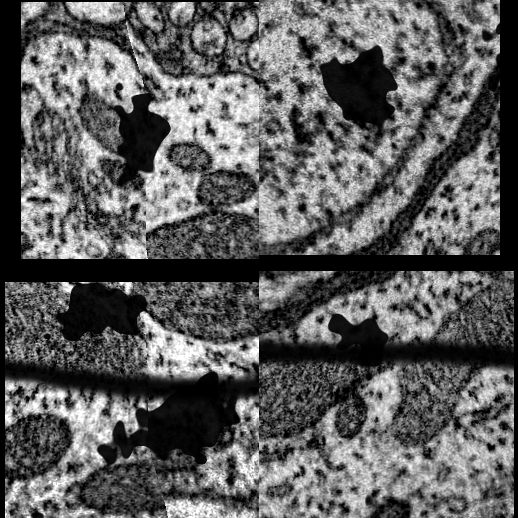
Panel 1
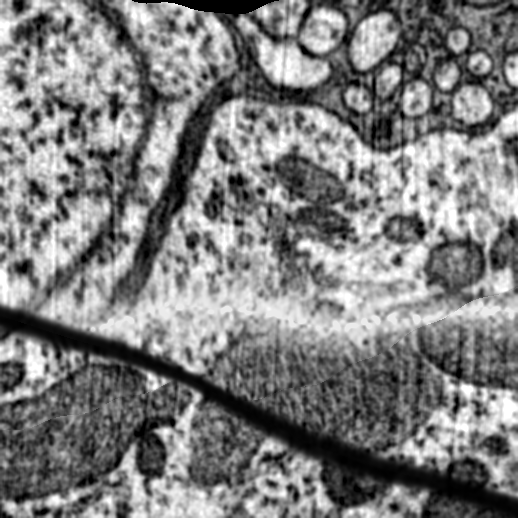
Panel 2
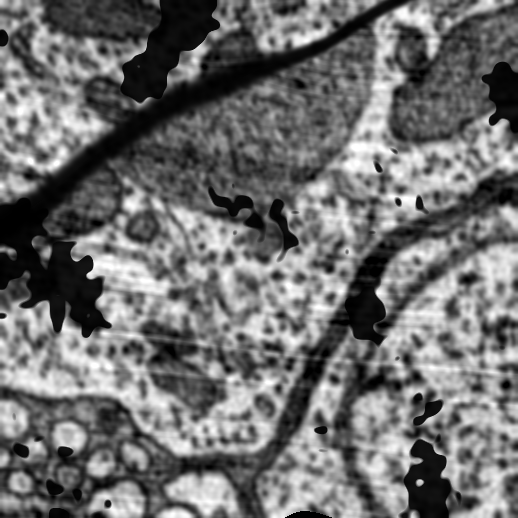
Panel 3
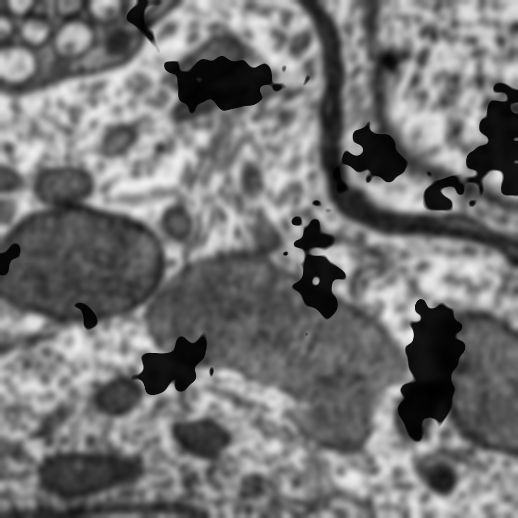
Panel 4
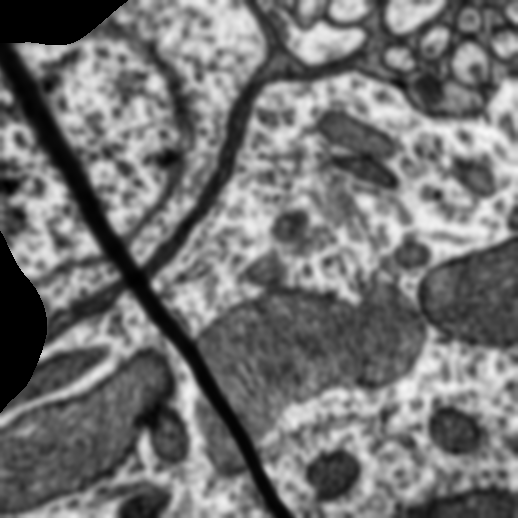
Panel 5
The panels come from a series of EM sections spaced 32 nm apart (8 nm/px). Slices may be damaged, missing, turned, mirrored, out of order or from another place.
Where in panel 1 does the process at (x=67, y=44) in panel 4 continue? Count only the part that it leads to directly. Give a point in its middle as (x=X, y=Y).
(x=210, y=40)

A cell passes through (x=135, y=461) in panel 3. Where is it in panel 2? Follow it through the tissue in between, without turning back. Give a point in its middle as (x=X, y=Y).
(x=356, y=97)

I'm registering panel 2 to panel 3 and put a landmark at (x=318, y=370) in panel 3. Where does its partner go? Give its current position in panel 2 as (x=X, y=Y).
(x=170, y=180)

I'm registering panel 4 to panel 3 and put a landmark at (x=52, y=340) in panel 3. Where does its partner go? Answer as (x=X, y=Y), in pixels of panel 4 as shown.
(x=76, y=128)

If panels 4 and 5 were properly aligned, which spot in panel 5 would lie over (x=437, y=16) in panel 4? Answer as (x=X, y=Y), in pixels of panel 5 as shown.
(x=98, y=138)

